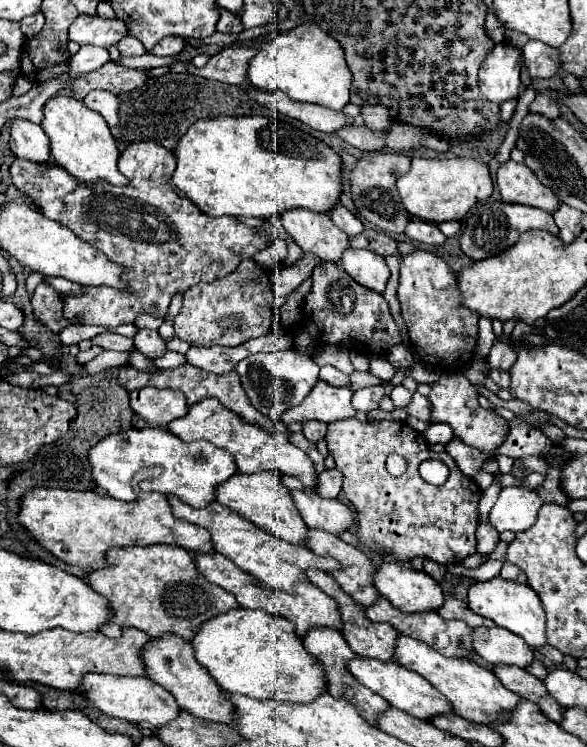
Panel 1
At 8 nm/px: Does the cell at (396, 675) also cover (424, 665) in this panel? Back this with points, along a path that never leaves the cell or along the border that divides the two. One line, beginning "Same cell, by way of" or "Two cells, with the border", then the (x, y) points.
Two cells, with the border (393, 661), (412, 669), (416, 674), (420, 674), (422, 678), (427, 680), (427, 683), (432, 684), (436, 690), (439, 690), (450, 701), (453, 713)

